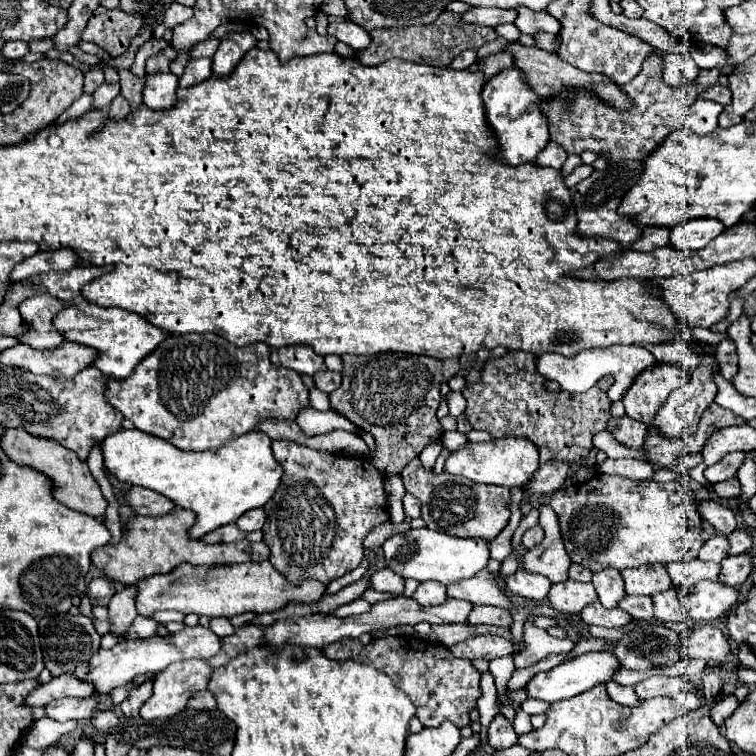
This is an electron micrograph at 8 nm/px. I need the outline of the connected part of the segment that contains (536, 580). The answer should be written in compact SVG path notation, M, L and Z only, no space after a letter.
M520 568L518 572L514 572L512 576L506 578L506 584L518 596L532 598L532 600L544 600L552 582L542 578L540 574L530 574Z

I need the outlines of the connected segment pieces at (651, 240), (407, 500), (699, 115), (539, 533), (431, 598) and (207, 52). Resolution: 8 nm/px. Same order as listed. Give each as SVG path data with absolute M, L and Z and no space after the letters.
M646 226L646 228L642 228L640 240L636 240L632 248L638 250L638 252L652 252L654 248L666 246L668 244L668 236L670 236L670 230L668 228Z
M410 494L404 496L404 512L406 512L406 516L410 516L410 518L418 518L418 516L420 516L420 504L418 504L418 500L416 500L414 496L410 496Z
M696 100L690 106L690 130L698 136L710 134L718 126L718 116L724 108L714 100Z
M534 526L534 528L530 528L530 530L524 532L524 536L522 536L522 546L524 546L524 548L532 548L532 546L540 544L542 538L544 538L544 530L542 530L540 526Z
M422 582L416 592L412 594L412 598L422 606L438 606L446 600L446 586L444 584L434 584L434 582Z
M208 38L208 40L204 40L202 44L196 44L190 54L192 54L192 58L198 58L198 56L208 56L208 58L212 58L214 52L216 52L216 48L218 48L218 40Z

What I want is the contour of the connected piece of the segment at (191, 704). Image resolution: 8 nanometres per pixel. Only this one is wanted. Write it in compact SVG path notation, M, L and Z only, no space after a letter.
M200 690L200 692L196 692L196 694L188 700L188 708L196 708L196 710L214 710L214 708L216 708L216 700L210 696L208 690Z

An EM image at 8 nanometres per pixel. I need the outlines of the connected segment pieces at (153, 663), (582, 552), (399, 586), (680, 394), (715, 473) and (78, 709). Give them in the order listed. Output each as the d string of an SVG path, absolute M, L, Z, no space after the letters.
M186 626L182 632L172 634L168 638L160 638L160 636L150 636L144 640L126 640L116 644L110 650L100 648L98 652L94 652L94 656L88 662L88 674L86 674L86 682L90 682L94 686L94 696L108 696L114 688L124 686L126 682L130 682L134 676L138 674L156 674L162 672L168 664L172 662L180 662L180 660L188 660L188 658L212 658L220 648L220 638L204 626Z
M596 474L584 484L566 484L556 490L550 498L550 506L558 514L558 524L562 532L564 548L574 564L582 564L592 572L604 568L638 568L644 564L668 564L676 560L694 560L702 548L702 518L692 506L692 492L680 482L638 482L622 476Z
M390 568L379 570L372 575L372 587L378 592L392 592L392 594L402 594L404 592L404 582L402 576L394 574Z
M702 358L702 364L692 372L692 380L690 384L686 384L684 388L678 388L672 392L672 396L666 400L666 404L656 412L654 420L650 422L650 426L666 438L682 438L682 436L694 436L694 430L698 428L698 420L702 416L702 412L714 402L714 396L718 392L716 384L712 382L712 376L718 368L714 366L714 358Z
M732 452L732 454L726 454L720 462L716 462L714 466L708 466L704 470L704 478L710 482L710 484L716 484L716 482L722 482L722 480L730 480L738 466L744 462L746 458L746 452Z
M62 698L46 704L46 716L56 722L90 720L94 710L98 710L96 698Z

